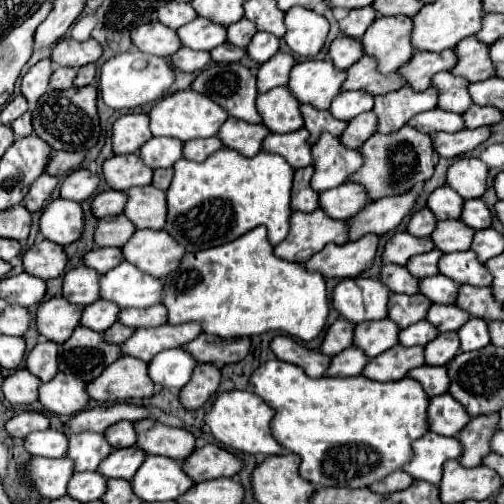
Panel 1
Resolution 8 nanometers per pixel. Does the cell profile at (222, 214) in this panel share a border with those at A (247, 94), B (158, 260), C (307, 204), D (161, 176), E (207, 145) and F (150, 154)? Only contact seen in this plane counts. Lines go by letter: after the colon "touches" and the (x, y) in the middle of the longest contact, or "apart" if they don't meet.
A: apart
B: touches (176, 240)
C: touches (291, 191)
D: touches (171, 179)
E: touches (205, 159)
F: touches (177, 160)

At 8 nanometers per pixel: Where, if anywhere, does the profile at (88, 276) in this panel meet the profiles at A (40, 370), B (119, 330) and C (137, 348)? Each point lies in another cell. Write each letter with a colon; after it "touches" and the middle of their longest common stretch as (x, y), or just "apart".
A: apart
B: apart
C: apart

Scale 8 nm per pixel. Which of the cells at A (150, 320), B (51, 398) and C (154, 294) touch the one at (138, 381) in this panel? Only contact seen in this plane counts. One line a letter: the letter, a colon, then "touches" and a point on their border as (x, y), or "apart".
A: apart
B: touches (87, 391)
C: apart

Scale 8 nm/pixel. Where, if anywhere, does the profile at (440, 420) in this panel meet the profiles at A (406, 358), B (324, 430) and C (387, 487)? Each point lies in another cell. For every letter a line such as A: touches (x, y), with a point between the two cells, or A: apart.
A: apart
B: touches (427, 414)
C: apart

